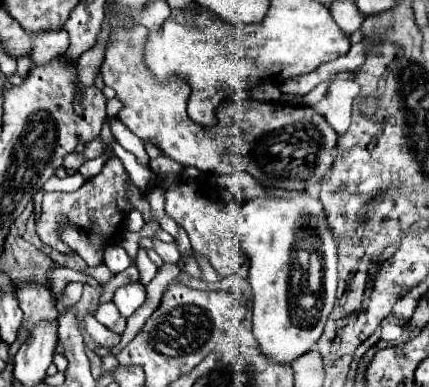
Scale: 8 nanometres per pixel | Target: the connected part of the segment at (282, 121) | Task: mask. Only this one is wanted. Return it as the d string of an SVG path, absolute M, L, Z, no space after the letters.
M142 25L132 31L118 29L102 63L104 85L112 87L116 97L124 103L118 119L134 135L142 141L154 139L164 155L182 165L192 165L216 175L246 171L268 189L304 191L308 185L326 177L334 161L338 135L310 105L288 105L282 101L258 101L256 105L252 99L242 103L226 101L216 109L218 125L212 129L200 129L200 125L190 121L186 115L190 85L180 81L180 77L172 77L168 83L160 85L144 65L146 37L148 29Z

